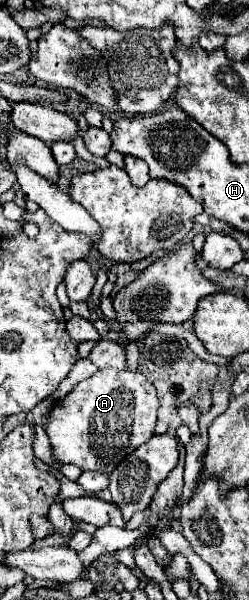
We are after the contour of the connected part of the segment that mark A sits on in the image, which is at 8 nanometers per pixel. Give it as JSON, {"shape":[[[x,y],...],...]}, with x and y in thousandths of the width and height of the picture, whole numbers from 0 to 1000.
{"shape":[[[406,615],[229,668],[181,718],[245,772],[317,775],[333,785],[446,788],[502,758],[614,725],[631,682],[639,668],[622,645],[574,622]]]}

